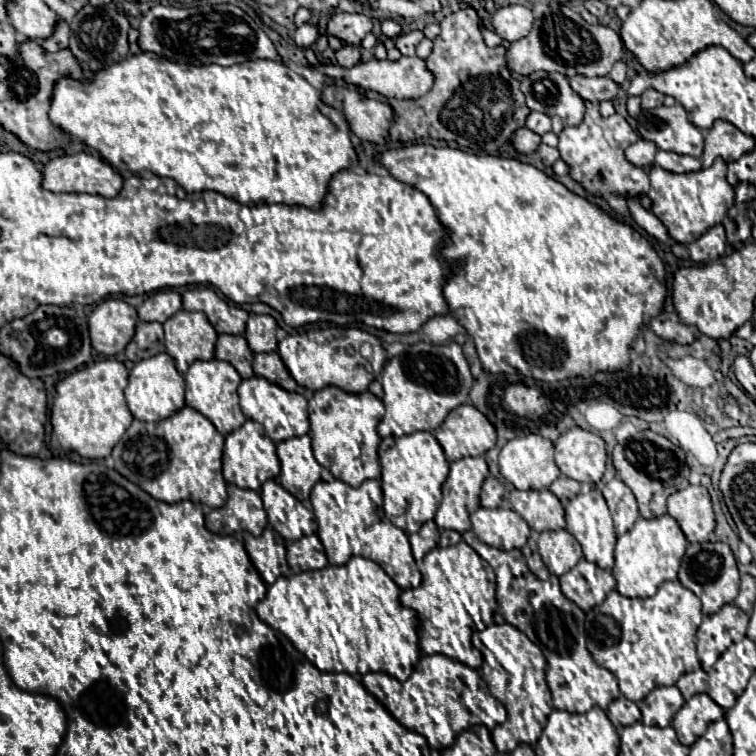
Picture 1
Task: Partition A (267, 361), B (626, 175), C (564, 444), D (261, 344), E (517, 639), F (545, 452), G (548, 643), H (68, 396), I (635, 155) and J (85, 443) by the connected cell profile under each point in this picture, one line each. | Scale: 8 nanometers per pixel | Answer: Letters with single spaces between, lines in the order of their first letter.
A
B
C
D
E
F
G
H J
I

